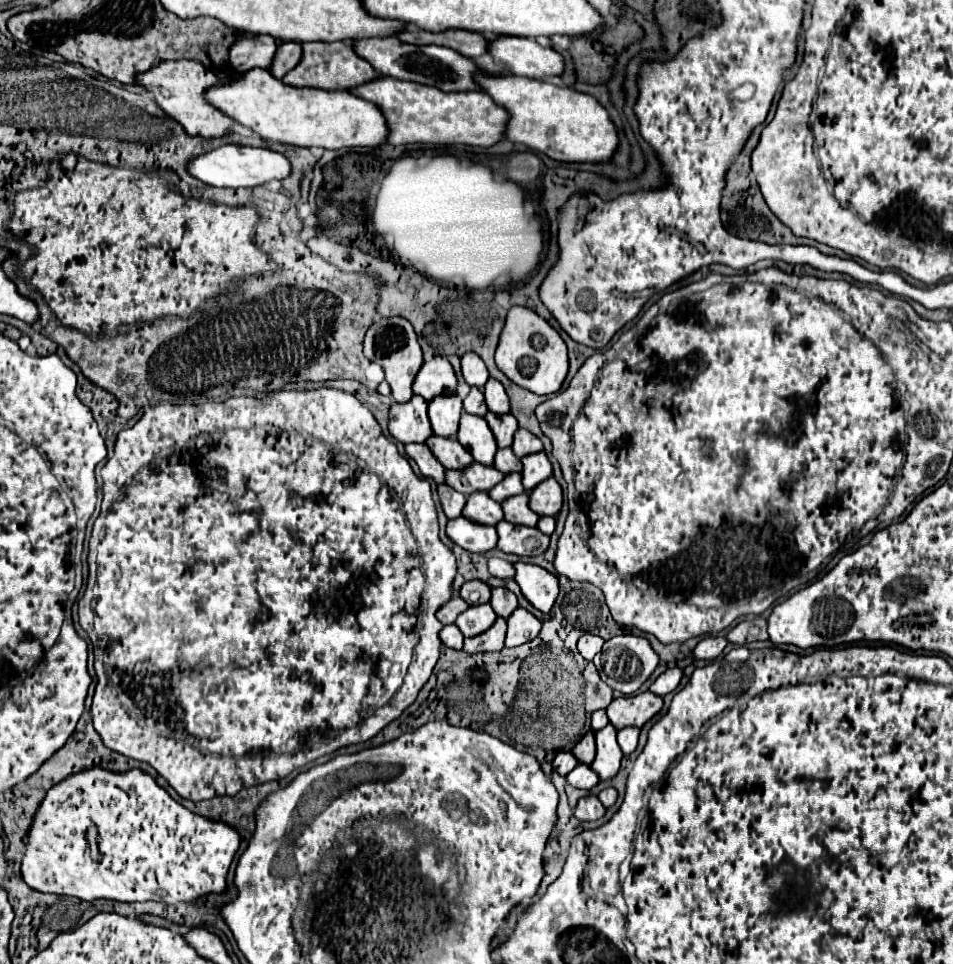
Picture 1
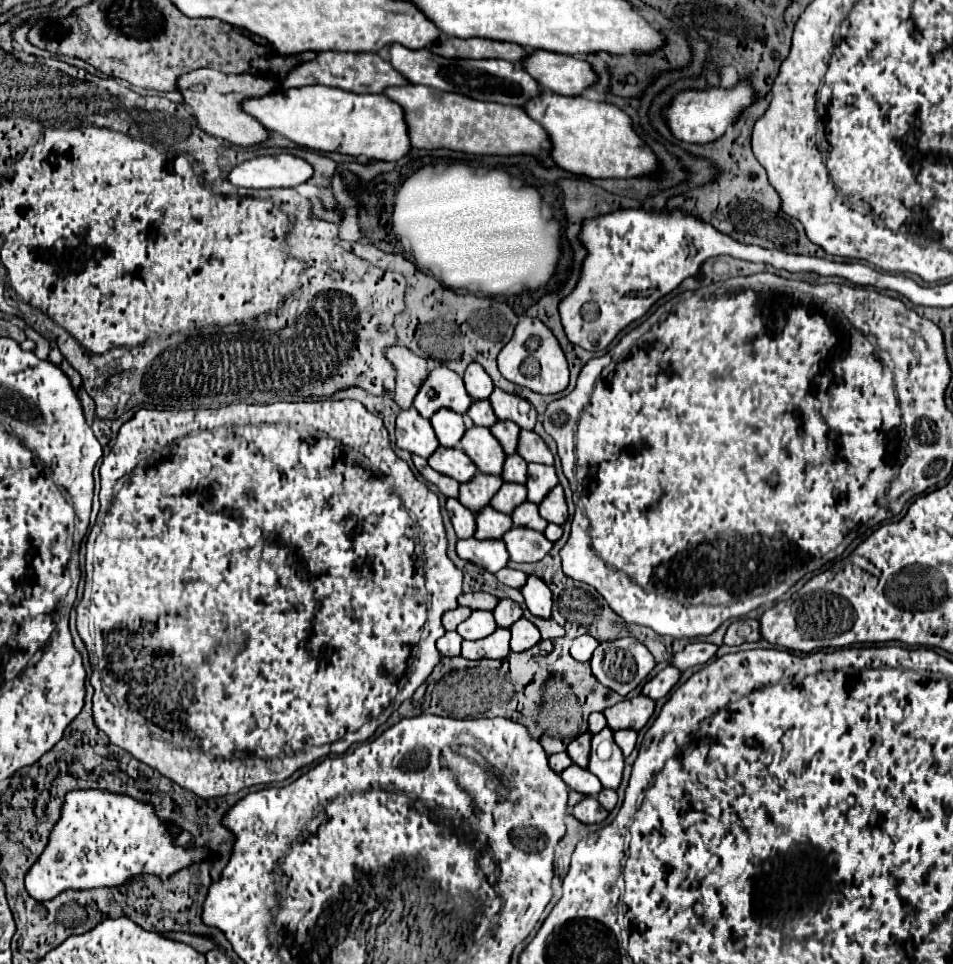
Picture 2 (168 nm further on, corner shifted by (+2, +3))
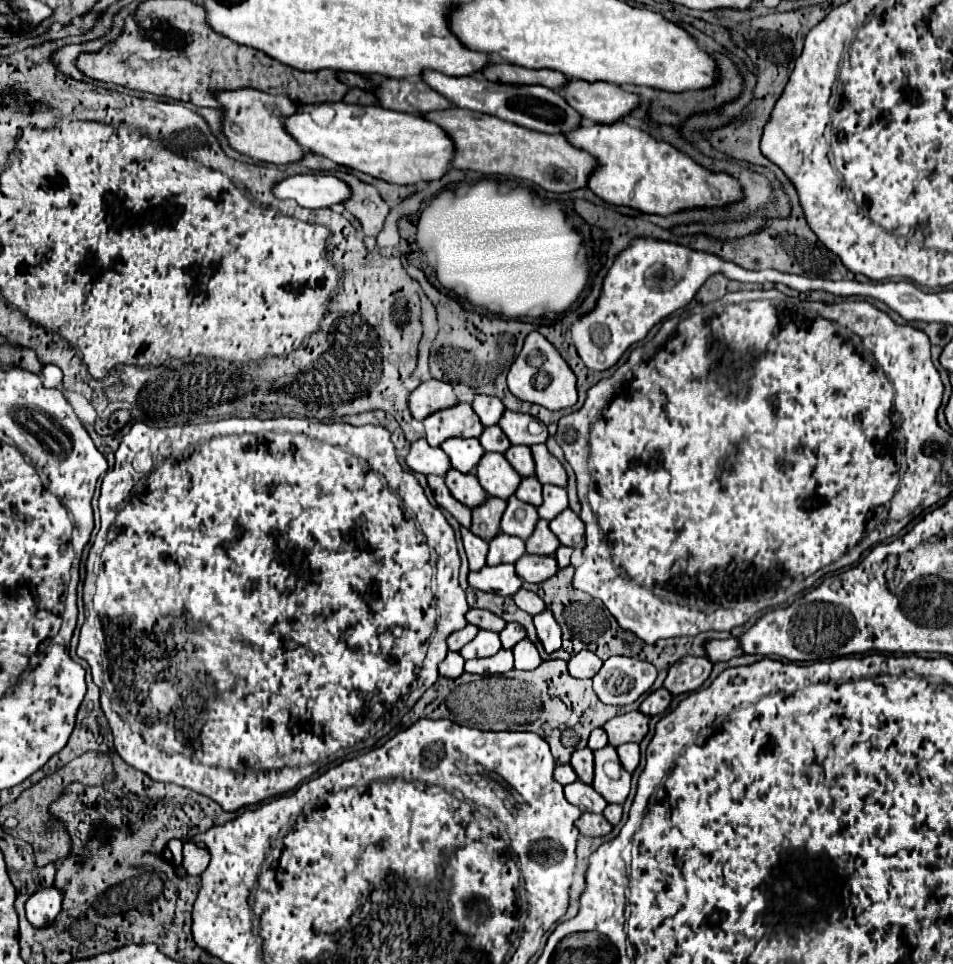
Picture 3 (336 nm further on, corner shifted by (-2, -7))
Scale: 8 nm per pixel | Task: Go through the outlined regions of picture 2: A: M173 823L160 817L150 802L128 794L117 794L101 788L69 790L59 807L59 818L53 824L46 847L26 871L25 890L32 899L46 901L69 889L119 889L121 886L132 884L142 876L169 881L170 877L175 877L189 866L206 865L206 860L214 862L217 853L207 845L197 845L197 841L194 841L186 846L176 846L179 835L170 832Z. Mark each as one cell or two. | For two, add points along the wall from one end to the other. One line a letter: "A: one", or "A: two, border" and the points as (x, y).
A: one

